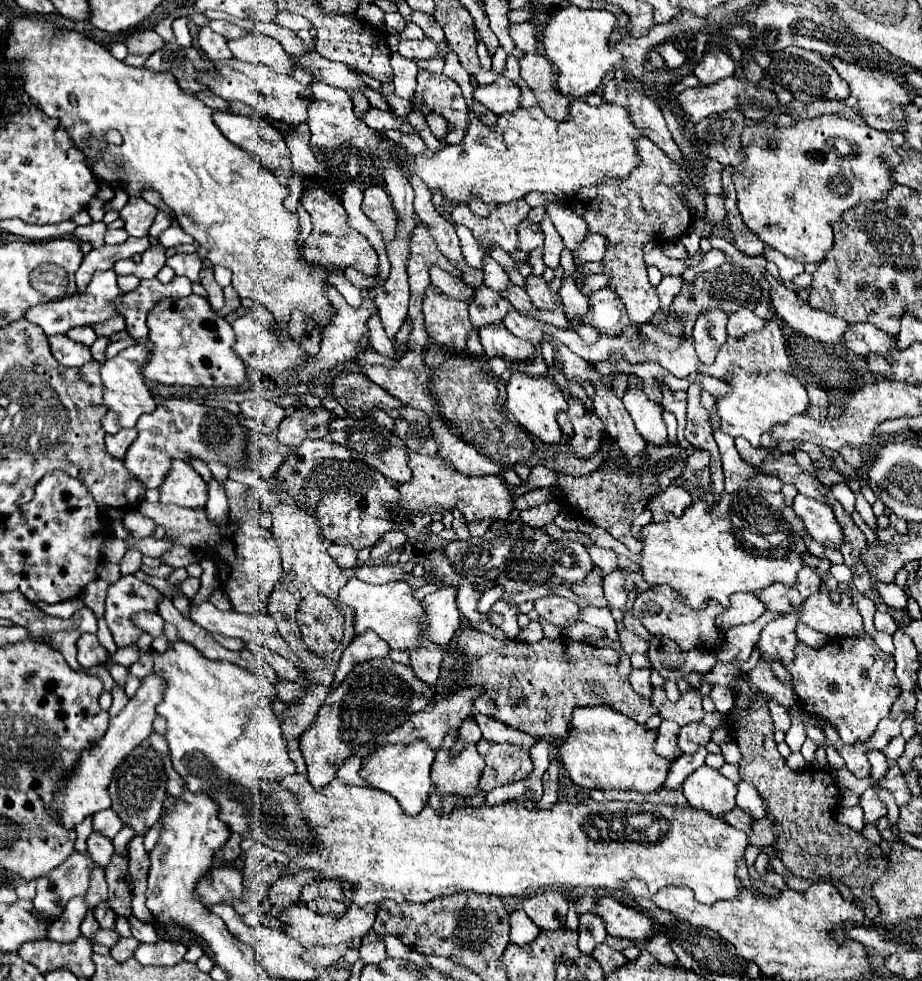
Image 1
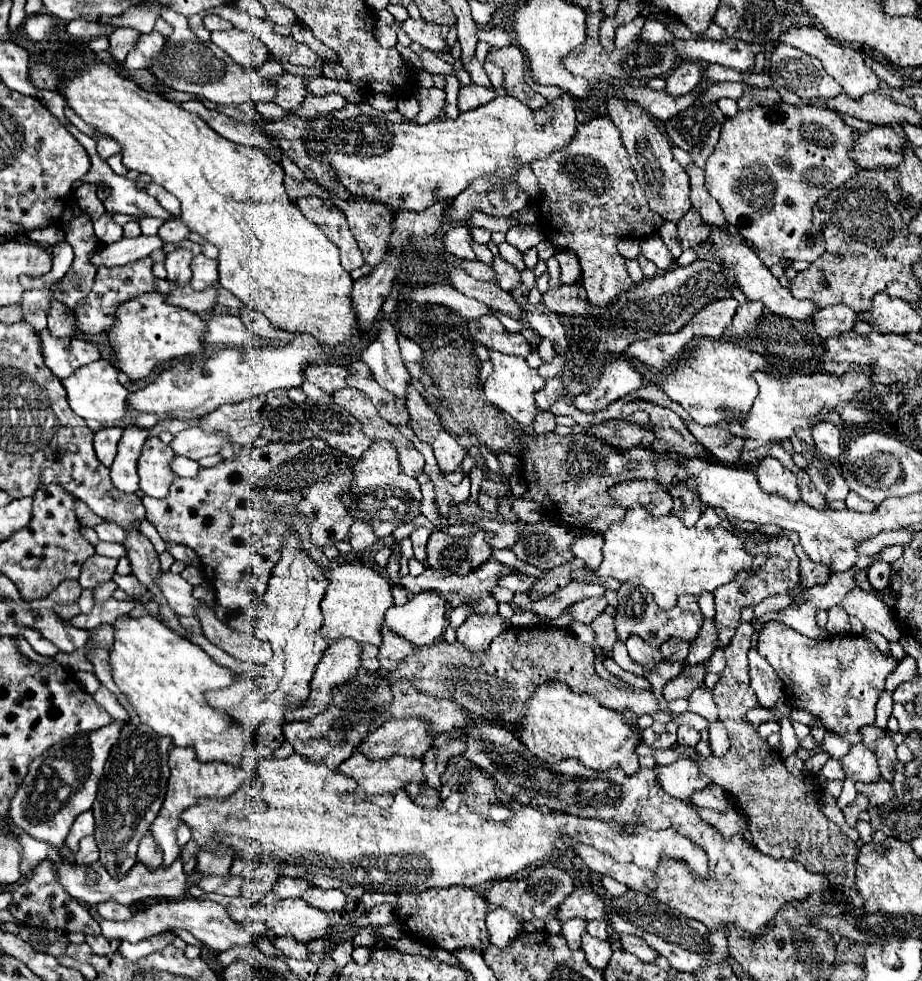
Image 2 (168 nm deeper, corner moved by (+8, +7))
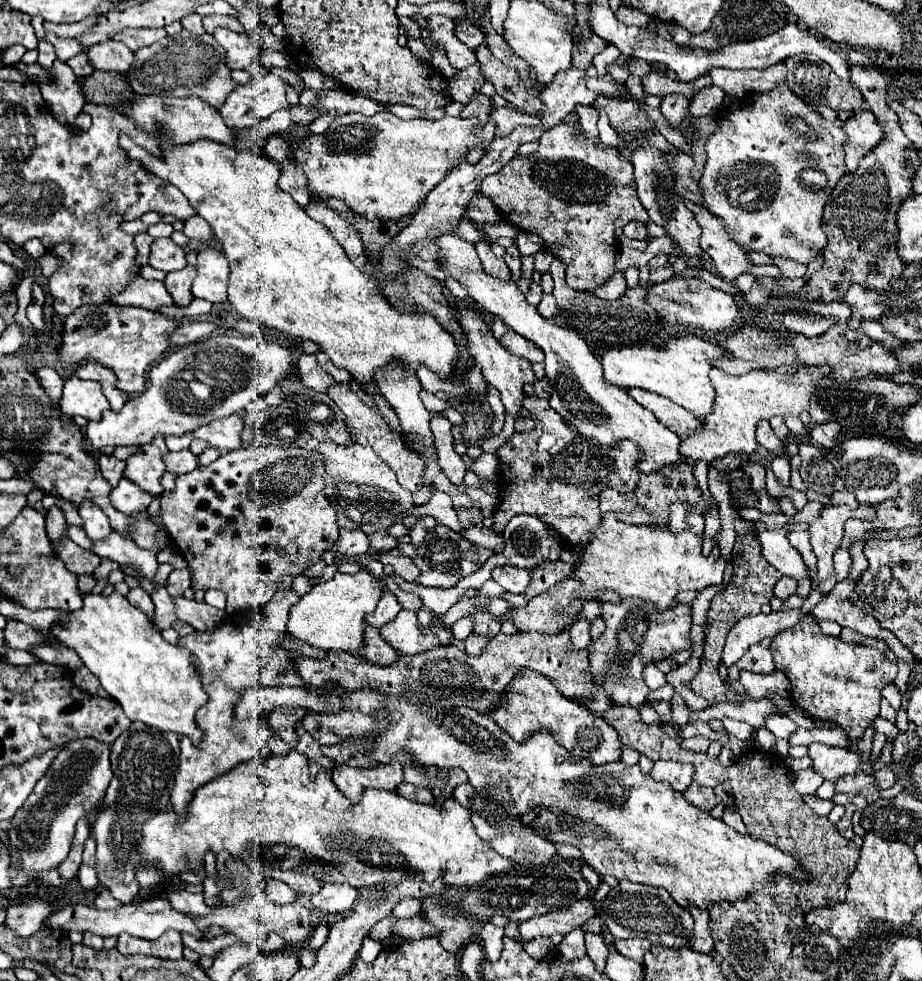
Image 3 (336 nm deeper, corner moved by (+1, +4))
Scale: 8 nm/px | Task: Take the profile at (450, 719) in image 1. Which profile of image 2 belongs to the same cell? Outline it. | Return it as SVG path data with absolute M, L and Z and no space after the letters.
M393 719L371 729L359 743L357 751L369 759L387 759L393 755L423 757L431 725L423 719Z

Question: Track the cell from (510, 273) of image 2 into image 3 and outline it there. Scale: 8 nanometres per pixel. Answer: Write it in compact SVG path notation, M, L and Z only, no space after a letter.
M488 242L476 244L476 250L478 250L478 256L482 260L482 266L486 268L486 274L490 274L492 278L498 278L498 280L512 280L510 268L506 266L506 262L502 258L496 258L492 254Z

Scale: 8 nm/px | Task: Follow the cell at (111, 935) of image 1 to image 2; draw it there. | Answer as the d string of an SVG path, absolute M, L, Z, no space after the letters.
M43 863L35 875L29 877L29 881L21 883L13 891L13 899L9 903L9 913L21 923L29 927L45 927L45 929L61 929L67 933L83 932L89 935L101 935L101 928L92 918L87 909L79 907L75 899L71 899L59 883L55 883L55 867L51 863Z

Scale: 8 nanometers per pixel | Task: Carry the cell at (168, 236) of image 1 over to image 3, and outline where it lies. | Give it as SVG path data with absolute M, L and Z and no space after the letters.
M192 216L190 220L186 220L182 232L184 232L188 238L200 238L200 240L206 240L206 242L208 242L210 238L214 238L208 222L206 222L204 218L200 218L200 216Z

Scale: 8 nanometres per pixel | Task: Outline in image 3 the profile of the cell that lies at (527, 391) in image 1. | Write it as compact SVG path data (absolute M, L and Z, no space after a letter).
M464 308L464 310L460 310L460 312L456 314L456 318L458 318L458 322L462 324L462 330L464 330L466 338L468 338L470 354L474 354L474 360L476 360L476 364L482 368L482 374L484 374L486 382L492 384L492 386L502 394L502 402L504 402L504 406L506 406L506 414L510 414L514 420L522 418L522 416L520 416L522 398L526 396L526 394L524 394L524 386L538 382L538 378L534 376L532 364L530 364L528 360L524 360L524 358L518 358L518 356L506 352L506 350L502 348L502 344L492 336L490 328L486 326L486 322L480 318L480 314L478 314L476 310Z

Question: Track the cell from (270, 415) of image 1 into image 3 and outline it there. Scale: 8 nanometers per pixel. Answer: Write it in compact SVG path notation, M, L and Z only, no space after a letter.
M232 414L232 416L212 420L206 426L200 426L198 430L194 430L194 436L208 440L220 452L230 452L242 448L244 444L242 430L244 430L244 418L240 414Z

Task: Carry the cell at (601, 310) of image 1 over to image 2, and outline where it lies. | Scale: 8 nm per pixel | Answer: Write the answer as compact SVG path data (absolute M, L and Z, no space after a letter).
M563 285L559 289L549 289L543 293L543 305L551 313L569 313L569 315L583 315L589 307L587 301L579 299L579 285Z

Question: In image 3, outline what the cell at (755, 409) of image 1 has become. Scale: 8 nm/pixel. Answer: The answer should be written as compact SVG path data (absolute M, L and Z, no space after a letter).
M696 334L680 336L668 340L664 346L654 348L648 344L636 344L636 346L624 346L624 348L612 348L602 354L602 366L604 366L604 380L606 384L618 386L618 388L644 388L654 394L666 396L678 406L694 412L698 418L706 418L714 406L716 390L710 382L710 370L712 360L722 358L726 352L722 346L704 340Z

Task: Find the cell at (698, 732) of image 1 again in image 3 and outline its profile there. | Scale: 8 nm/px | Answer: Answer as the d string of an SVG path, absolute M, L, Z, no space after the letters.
M698 736L698 738L688 738L688 740L682 740L680 746L686 748L686 750L692 750L692 752L706 752L708 750L708 744L710 740L704 738L704 736Z

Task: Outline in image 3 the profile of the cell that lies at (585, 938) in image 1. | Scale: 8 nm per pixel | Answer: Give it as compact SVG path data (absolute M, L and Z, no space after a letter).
M572 930L570 934L564 936L564 940L558 946L558 952L562 954L562 958L566 960L574 960L574 958L582 958L586 956L586 946L584 946L584 930Z

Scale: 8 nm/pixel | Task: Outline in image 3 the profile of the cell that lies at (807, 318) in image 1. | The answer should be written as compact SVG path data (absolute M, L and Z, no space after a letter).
M686 200L686 206L694 212L698 224L702 228L702 236L700 236L702 250L714 260L718 274L726 282L732 284L736 280L736 276L750 272L754 268L754 264L748 262L748 250L744 246L740 246L738 242L734 242L730 238L730 234L726 234L726 228L722 226L720 218L714 218L714 214L710 214L710 210L706 210L704 206L698 206L690 200Z

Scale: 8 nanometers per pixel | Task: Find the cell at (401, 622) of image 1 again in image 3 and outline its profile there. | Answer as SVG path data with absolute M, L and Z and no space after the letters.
M360 570L356 574L342 574L328 582L316 584L308 594L304 594L298 604L290 608L288 634L296 640L308 642L310 646L336 650L336 652L356 652L362 648L362 630L366 628L366 614L372 612L382 596L384 588L370 572Z

